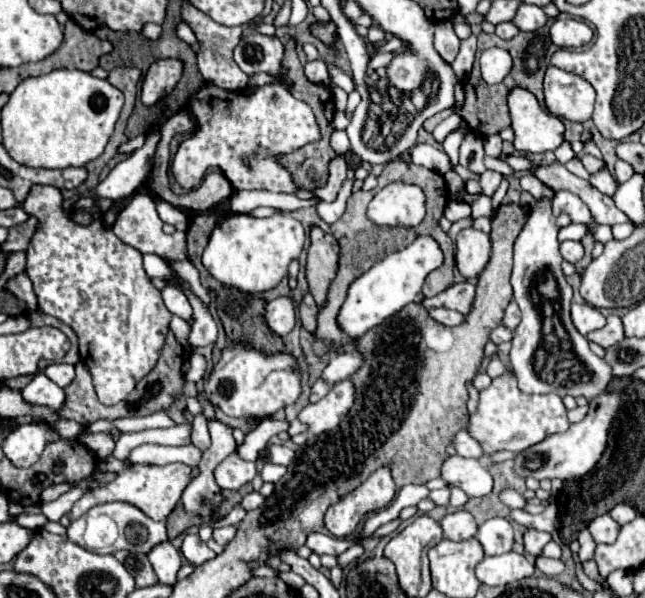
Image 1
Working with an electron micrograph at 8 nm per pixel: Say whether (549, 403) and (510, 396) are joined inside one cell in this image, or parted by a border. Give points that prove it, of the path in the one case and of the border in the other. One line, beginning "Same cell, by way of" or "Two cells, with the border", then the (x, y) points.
Same cell, by way of (530, 405)

